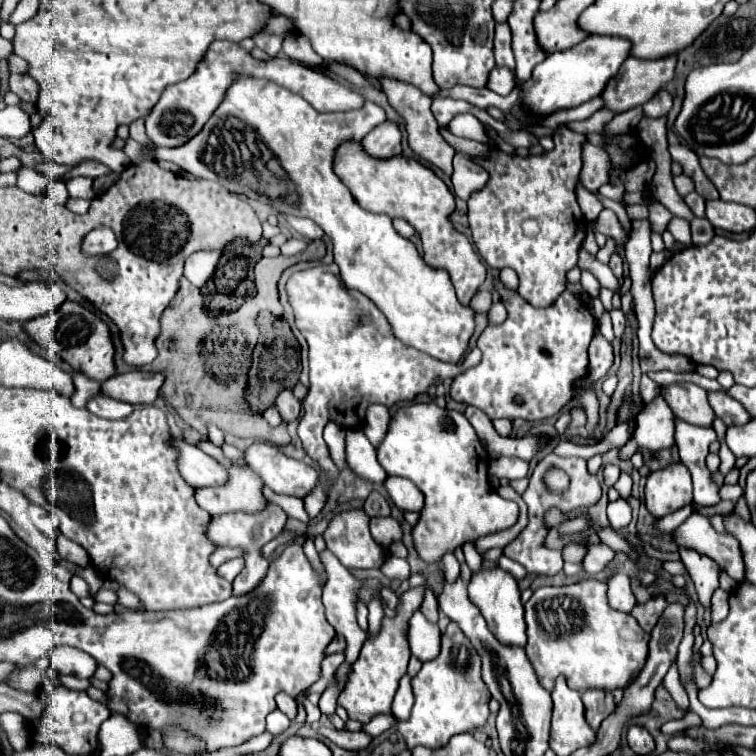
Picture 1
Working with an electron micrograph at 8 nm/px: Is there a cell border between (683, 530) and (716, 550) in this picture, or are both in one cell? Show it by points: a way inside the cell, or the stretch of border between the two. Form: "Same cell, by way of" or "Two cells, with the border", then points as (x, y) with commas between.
Same cell, by way of (701, 536)

